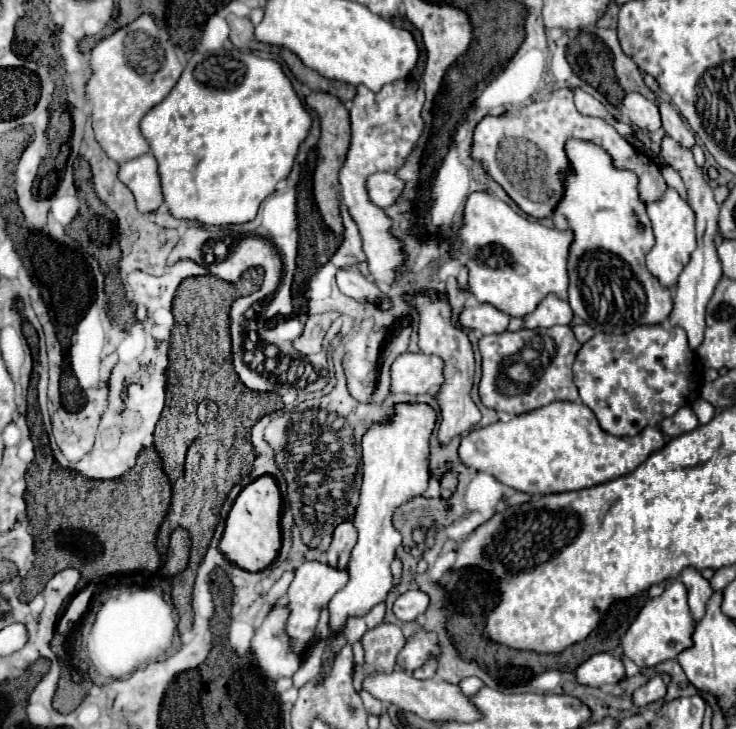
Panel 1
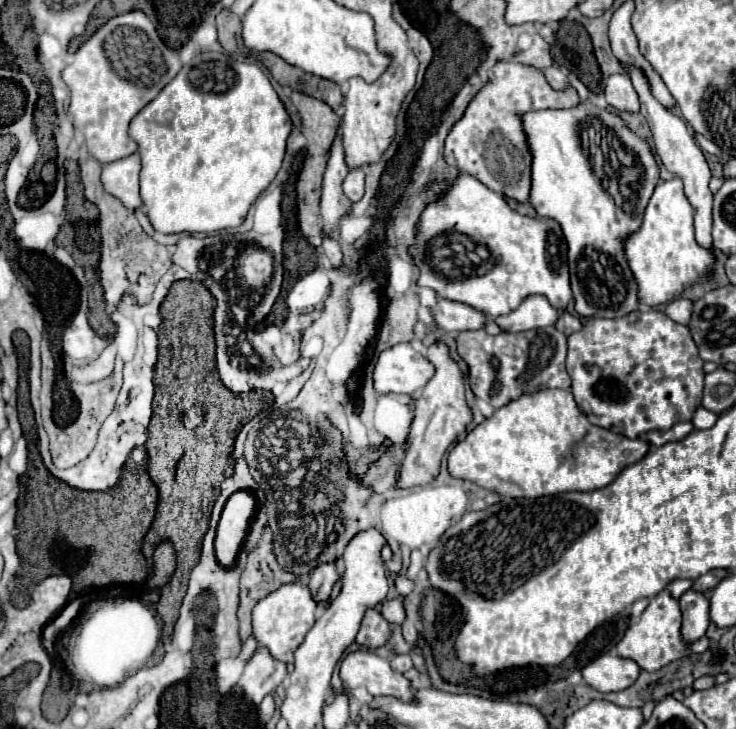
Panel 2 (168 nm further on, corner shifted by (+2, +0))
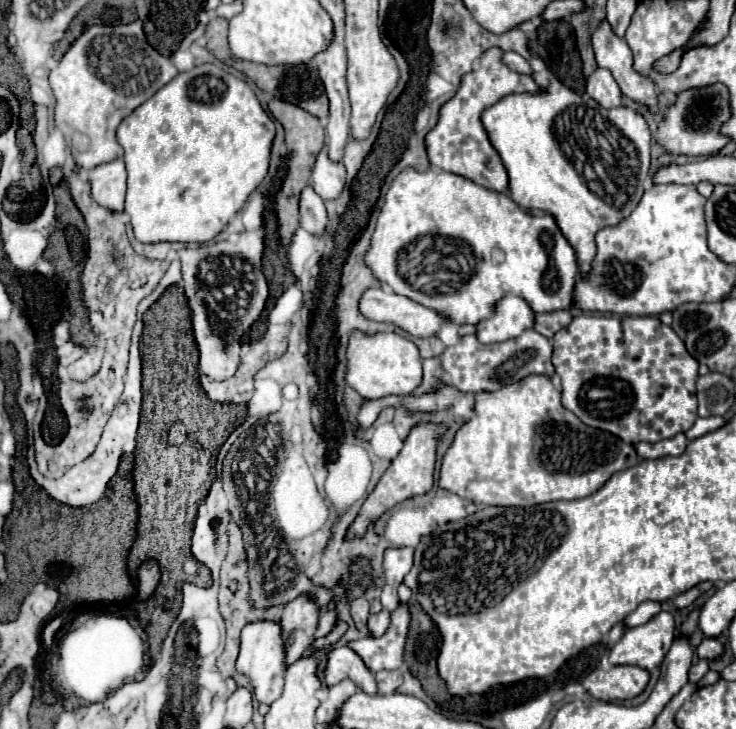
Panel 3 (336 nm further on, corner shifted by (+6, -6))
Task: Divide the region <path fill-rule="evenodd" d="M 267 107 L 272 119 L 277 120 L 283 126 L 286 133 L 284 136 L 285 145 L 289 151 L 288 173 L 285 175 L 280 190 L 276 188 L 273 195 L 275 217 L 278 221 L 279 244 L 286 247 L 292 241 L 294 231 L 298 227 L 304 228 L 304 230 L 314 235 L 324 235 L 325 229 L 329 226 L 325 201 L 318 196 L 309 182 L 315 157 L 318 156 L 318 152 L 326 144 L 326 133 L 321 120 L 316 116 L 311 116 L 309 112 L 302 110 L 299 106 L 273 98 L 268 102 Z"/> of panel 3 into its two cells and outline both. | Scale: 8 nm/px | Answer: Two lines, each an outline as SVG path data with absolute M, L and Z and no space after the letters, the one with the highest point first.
M273 98L268 102L268 113L272 119L277 120L286 133L284 140L286 142L288 154L288 173L285 175L284 183L280 186L280 190L276 188L273 195L273 205L275 209L275 217L278 221L279 244L286 247L292 241L294 231L299 227L299 197L302 192L303 185L309 182L311 178L311 168L314 165L315 157L322 147L326 144L326 133L324 124L319 118L311 116L306 110L302 110L299 106L283 102Z
M310 182L303 185L299 197L299 227L314 235L324 235L329 226L325 201L320 198Z

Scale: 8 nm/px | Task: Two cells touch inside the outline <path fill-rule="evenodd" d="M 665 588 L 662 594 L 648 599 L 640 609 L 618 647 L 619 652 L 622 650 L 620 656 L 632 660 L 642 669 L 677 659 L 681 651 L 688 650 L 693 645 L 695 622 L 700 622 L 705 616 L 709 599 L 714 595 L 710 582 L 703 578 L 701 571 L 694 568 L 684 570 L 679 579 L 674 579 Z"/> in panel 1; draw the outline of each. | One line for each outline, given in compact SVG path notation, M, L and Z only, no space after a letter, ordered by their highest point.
M694 568L684 570L679 579L687 588L687 602L690 613L692 613L695 622L700 622L705 616L709 599L714 595L714 589L710 586L710 582L703 578L701 571Z
M674 579L665 588L662 594L657 598L648 599L640 609L618 647L619 652L622 650L620 656L632 660L642 669L677 659L681 651L688 650L693 645L695 621L688 607L686 585L680 579Z

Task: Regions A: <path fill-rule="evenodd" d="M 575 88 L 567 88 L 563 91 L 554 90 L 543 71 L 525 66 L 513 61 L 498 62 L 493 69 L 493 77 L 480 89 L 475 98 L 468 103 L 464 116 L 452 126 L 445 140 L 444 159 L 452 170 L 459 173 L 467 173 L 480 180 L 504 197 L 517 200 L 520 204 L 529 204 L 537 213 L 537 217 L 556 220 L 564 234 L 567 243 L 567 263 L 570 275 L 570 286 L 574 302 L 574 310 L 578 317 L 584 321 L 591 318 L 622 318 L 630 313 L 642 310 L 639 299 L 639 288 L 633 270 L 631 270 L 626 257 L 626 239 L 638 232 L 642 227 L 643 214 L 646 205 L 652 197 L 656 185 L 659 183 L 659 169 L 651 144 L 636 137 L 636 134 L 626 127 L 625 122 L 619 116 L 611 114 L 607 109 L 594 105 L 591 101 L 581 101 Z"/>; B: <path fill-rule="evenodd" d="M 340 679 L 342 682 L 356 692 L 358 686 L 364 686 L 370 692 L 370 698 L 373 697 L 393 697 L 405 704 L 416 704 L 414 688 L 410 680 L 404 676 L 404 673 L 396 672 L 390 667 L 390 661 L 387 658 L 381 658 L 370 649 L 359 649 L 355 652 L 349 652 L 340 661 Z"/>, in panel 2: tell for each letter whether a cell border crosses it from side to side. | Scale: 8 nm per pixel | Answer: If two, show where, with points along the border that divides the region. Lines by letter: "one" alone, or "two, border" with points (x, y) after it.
A: two, border (580, 100), (573, 107), (529, 111), (521, 118), (532, 154), (528, 203)
B: one

